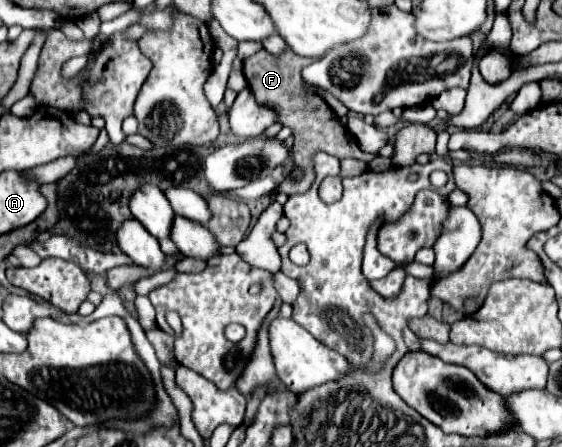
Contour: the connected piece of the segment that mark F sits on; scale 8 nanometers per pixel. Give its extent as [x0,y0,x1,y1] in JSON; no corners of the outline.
[243,50,375,194]

